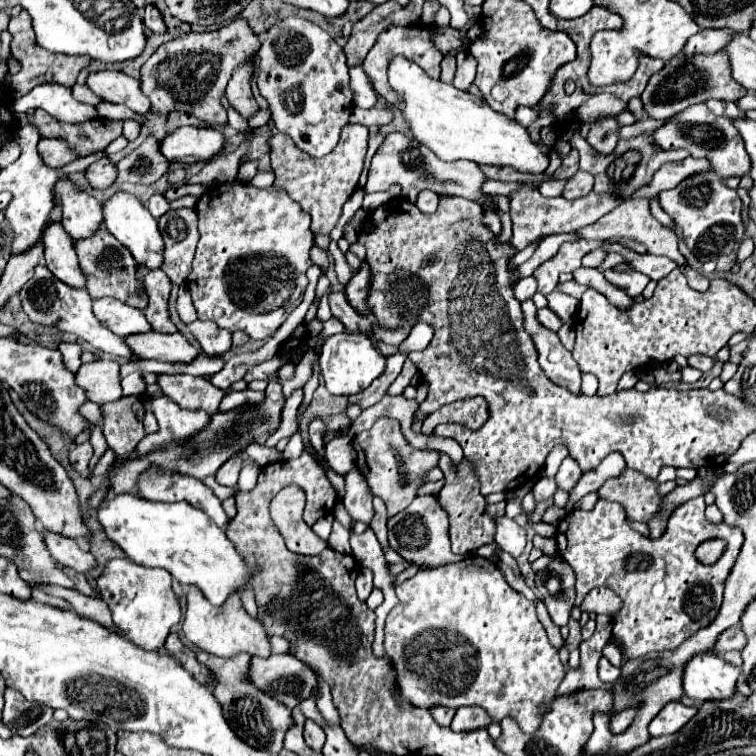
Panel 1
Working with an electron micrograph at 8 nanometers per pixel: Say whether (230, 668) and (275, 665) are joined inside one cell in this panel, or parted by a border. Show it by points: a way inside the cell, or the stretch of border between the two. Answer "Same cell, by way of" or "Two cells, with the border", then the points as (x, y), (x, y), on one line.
Two cells, with the border (252, 656), (250, 671), (248, 672), (252, 684), (255, 684), (256, 688), (261, 689), (263, 693), (274, 697), (292, 710)

